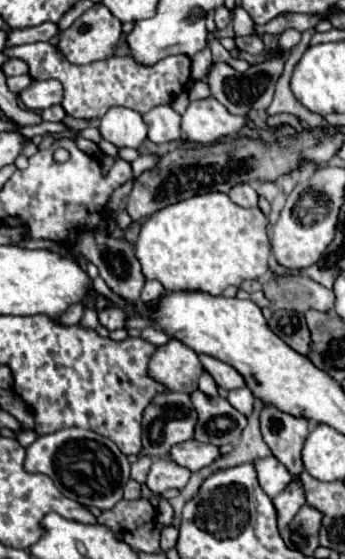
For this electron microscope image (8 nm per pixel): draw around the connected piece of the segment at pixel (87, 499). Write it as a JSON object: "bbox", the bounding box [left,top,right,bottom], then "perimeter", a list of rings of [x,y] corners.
{"bbox":[25,427,131,511],"perimeter":[[[69,427],[51,435],[43,435],[33,445],[29,445],[25,469],[29,473],[43,473],[51,477],[55,487],[65,497],[85,507],[97,507],[101,511],[107,511],[123,499],[123,487],[129,481],[131,465],[111,439],[95,431]]]}

